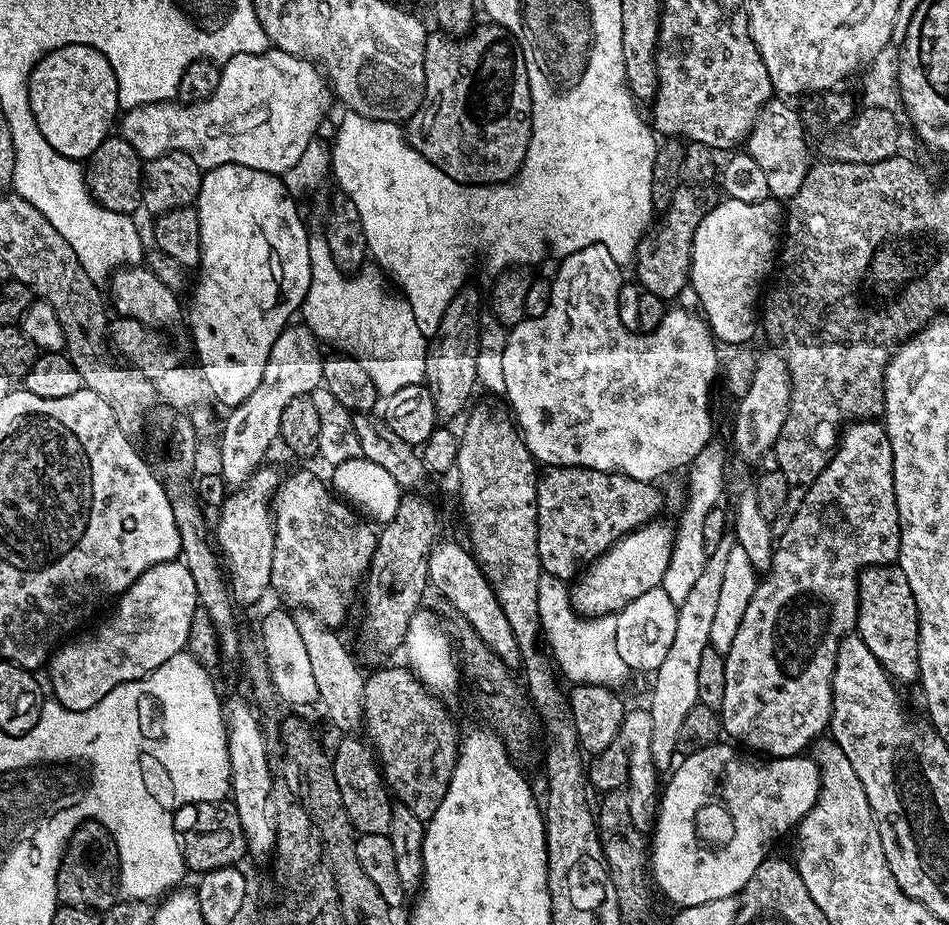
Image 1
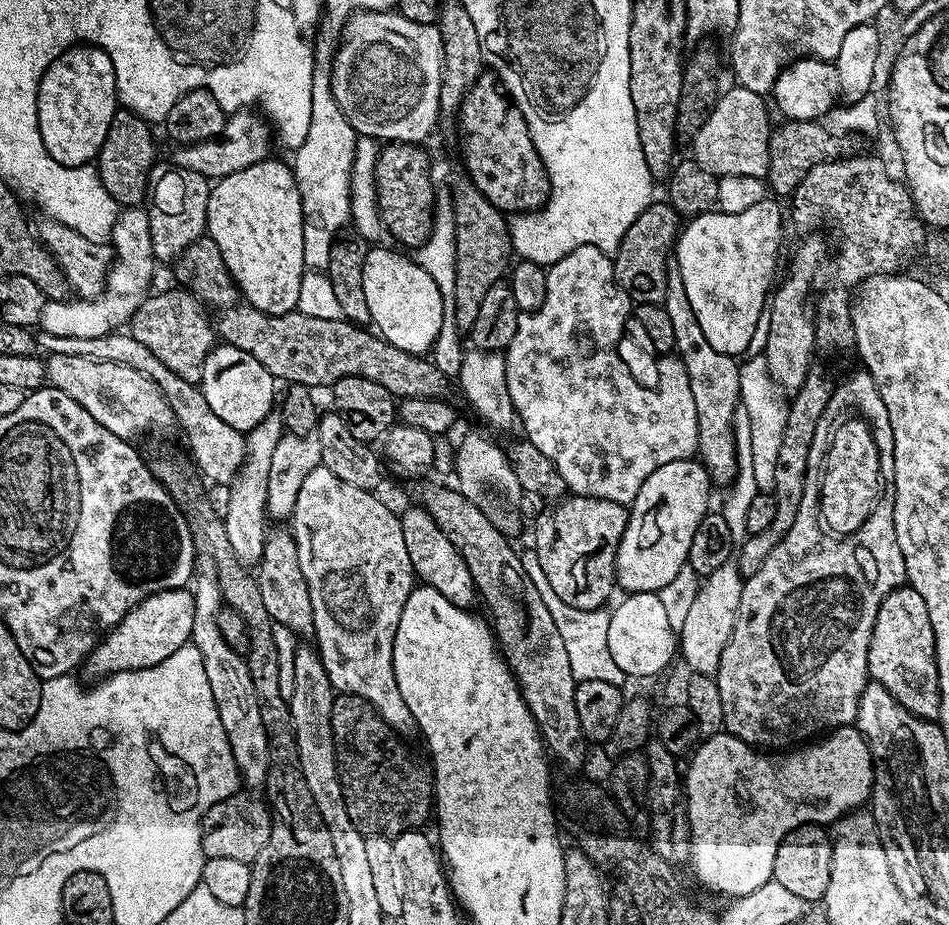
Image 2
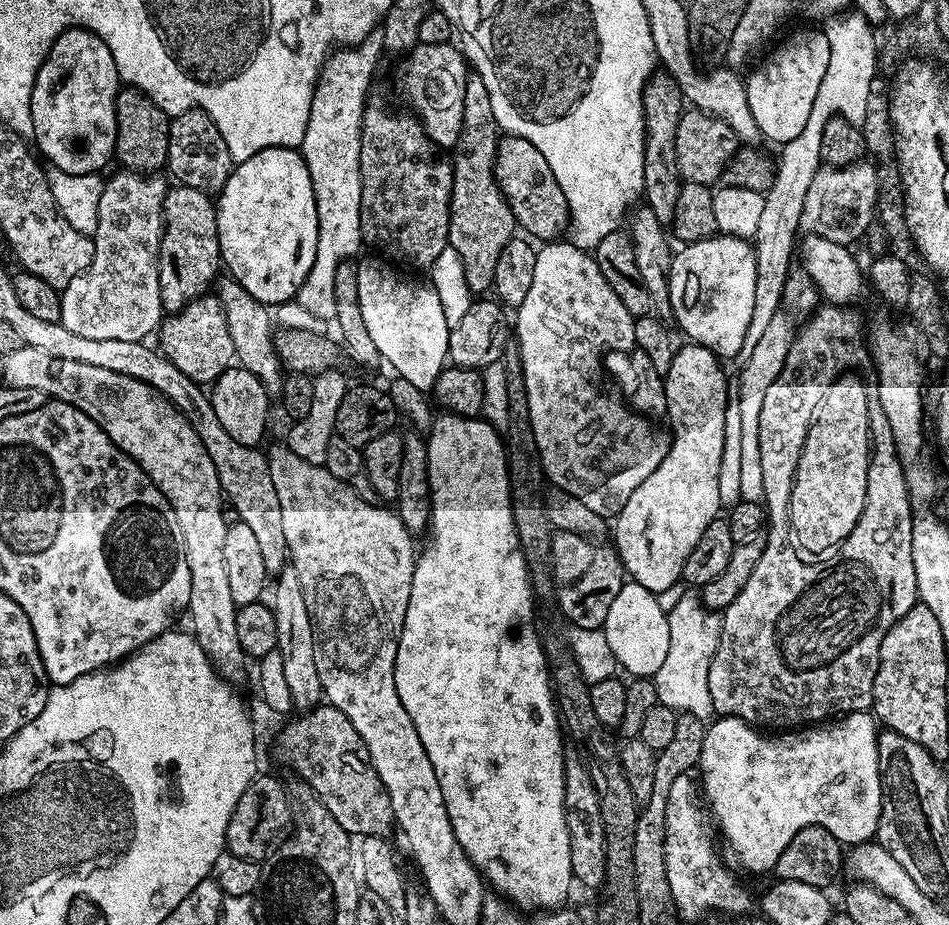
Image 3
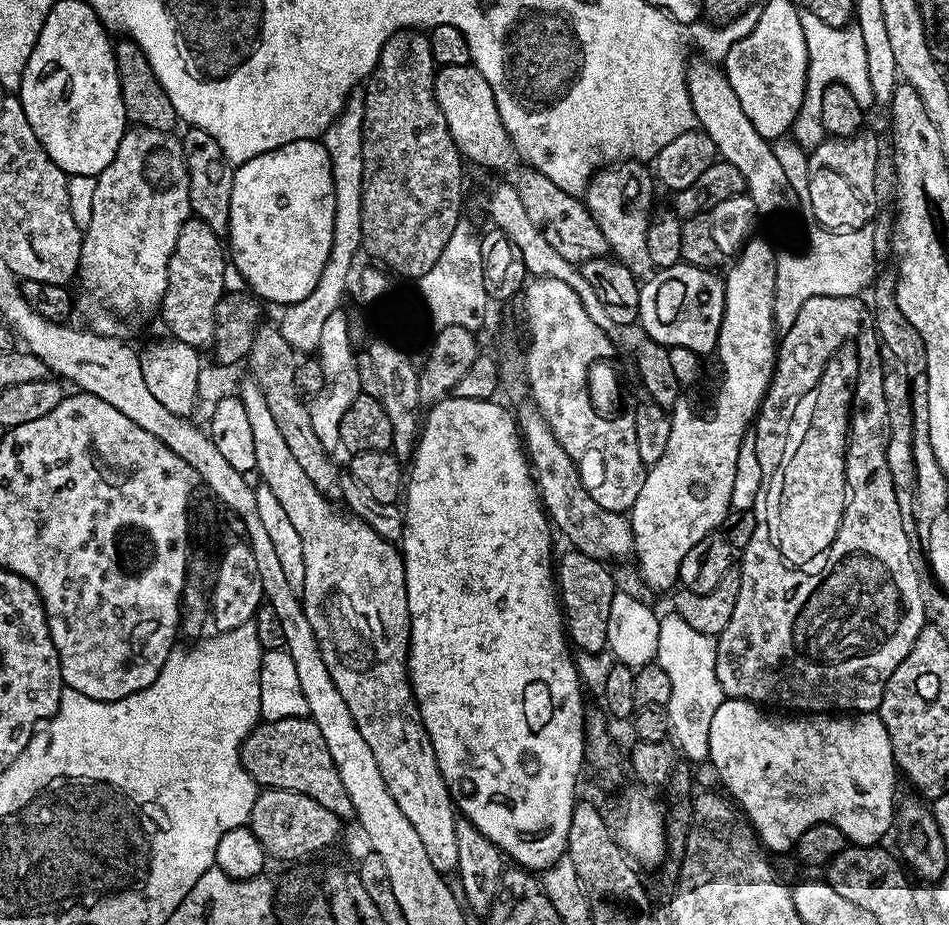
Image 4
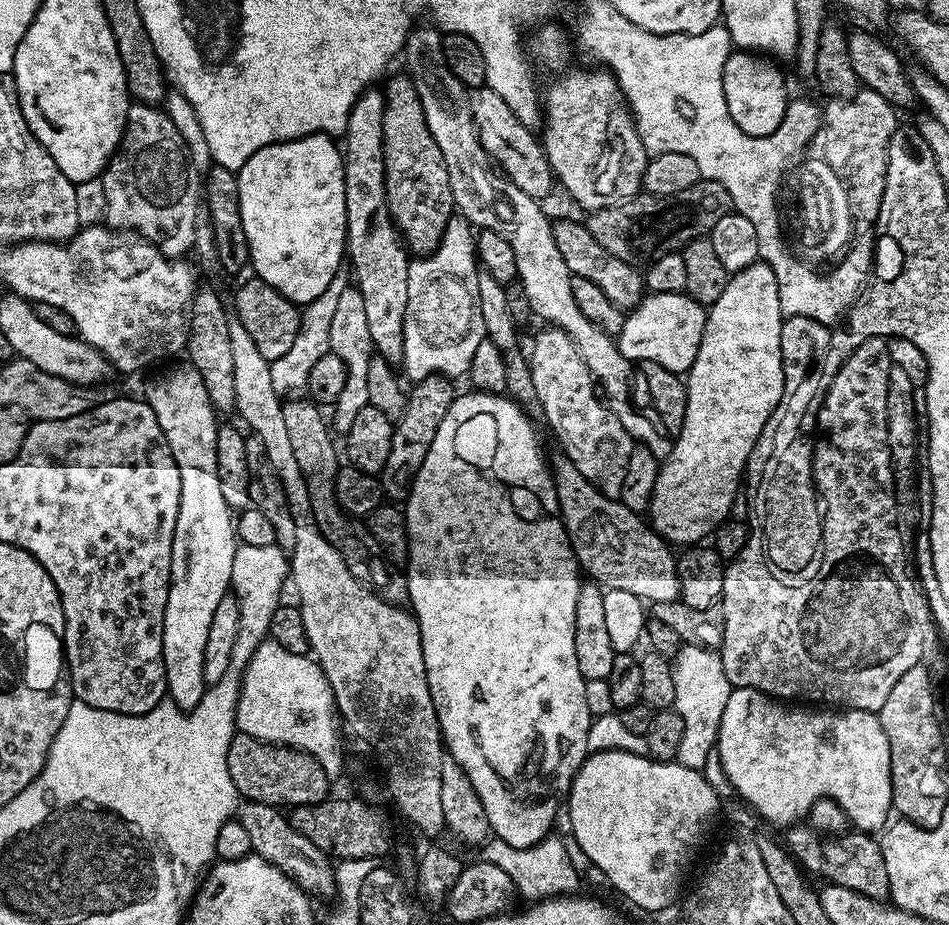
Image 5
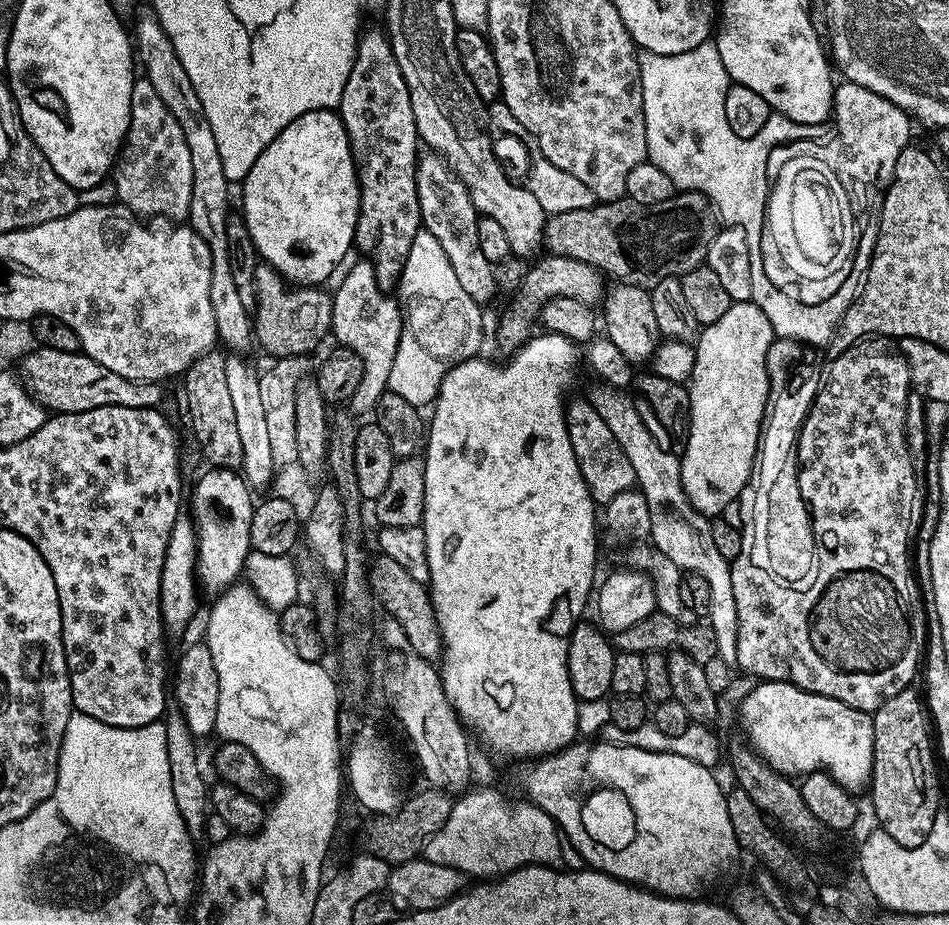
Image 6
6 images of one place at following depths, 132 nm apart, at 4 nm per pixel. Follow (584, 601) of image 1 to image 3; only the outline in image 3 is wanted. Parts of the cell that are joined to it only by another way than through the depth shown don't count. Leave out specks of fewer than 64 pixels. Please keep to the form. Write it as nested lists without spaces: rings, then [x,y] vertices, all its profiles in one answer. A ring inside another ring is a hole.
[[[693,342],[685,343],[685,348],[677,347],[672,353],[672,361],[670,362],[670,370],[663,373],[664,393],[666,394],[666,413],[667,419],[672,419],[672,428],[670,427],[670,443],[668,445],[668,453],[666,458],[662,458],[662,466],[658,466],[658,470],[654,470],[654,474],[650,474],[650,478],[646,478],[646,482],[642,482],[642,486],[638,486],[638,490],[634,490],[634,494],[630,494],[630,502],[626,502],[626,506],[622,506],[619,516],[614,520],[614,547],[620,553],[620,560],[624,563],[624,571],[635,583],[646,586],[648,592],[658,593],[666,590],[667,587],[674,586],[682,580],[683,564],[690,556],[698,544],[698,540],[702,538],[703,531],[710,526],[712,520],[717,519],[721,515],[722,509],[720,499],[718,498],[718,470],[722,467],[722,446],[723,440],[726,438],[726,406],[728,405],[728,381],[729,377],[724,376],[724,372],[720,369],[721,361],[718,357],[707,349],[706,346]]]

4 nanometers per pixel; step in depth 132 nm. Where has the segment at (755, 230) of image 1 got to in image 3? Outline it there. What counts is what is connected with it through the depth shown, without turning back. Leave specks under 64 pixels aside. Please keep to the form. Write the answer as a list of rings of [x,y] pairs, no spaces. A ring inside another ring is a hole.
[[[717,234],[681,247],[672,258],[668,275],[668,301],[672,318],[693,343],[706,346],[722,360],[734,360],[744,344],[754,310],[757,260],[755,247],[743,237]]]

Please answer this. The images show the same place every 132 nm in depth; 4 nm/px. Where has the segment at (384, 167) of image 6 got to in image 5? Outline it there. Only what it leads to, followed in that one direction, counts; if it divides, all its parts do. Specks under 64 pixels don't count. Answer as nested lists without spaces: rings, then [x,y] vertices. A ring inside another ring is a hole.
[[[373,86],[354,102],[342,134],[346,182],[346,256],[352,260],[354,286],[362,294],[373,349],[393,366],[403,362],[403,319],[406,317],[407,270],[410,253],[387,206],[383,154],[384,93]]]

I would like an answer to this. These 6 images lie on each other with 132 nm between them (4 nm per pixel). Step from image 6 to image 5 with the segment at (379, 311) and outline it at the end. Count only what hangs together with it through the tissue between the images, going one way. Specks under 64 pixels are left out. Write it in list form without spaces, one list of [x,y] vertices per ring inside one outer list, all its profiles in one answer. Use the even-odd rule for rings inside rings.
[[[355,286],[344,288],[338,298],[338,306],[334,309],[334,318],[330,322],[330,350],[338,354],[342,362],[346,362],[346,386],[343,387],[342,394],[338,394],[338,402],[331,405],[330,424],[337,433],[340,431],[340,434],[347,434],[350,426],[354,426],[354,418],[358,418],[358,413],[369,404],[366,373],[374,354],[362,294]]]

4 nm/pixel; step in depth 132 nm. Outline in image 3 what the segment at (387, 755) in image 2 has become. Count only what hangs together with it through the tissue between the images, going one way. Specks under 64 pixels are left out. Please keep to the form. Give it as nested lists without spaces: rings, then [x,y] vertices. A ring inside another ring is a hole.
[[[327,702],[293,718],[296,719],[290,721],[276,738],[274,754],[277,760],[289,765],[299,779],[311,786],[316,797],[349,836],[387,837],[395,825],[393,807],[354,724],[342,710]]]

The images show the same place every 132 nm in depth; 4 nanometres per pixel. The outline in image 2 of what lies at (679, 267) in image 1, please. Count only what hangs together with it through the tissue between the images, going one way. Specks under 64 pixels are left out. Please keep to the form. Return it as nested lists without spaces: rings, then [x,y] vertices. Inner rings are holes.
[[[667,202],[649,204],[638,218],[634,218],[634,226],[626,230],[618,250],[612,256],[612,269],[618,286],[627,294],[629,301],[636,304],[663,304],[668,285],[668,270],[674,245],[682,229],[682,217]]]

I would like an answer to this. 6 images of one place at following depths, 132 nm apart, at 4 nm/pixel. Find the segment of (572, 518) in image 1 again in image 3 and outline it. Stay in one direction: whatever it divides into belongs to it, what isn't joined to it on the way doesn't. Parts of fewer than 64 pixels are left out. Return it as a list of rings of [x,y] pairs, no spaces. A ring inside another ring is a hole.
[[[556,532],[552,538],[552,580],[556,583],[555,603],[560,604],[560,612],[571,627],[603,629],[608,622],[610,605],[624,591],[626,573],[615,547],[578,534]]]

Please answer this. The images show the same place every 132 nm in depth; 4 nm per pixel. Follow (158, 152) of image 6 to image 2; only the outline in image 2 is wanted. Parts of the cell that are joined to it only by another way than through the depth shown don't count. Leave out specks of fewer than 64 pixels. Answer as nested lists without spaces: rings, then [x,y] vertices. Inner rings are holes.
[[[140,206],[121,207],[116,213],[110,243],[115,252],[110,271],[110,291],[95,300],[45,299],[38,325],[40,332],[58,334],[58,338],[98,338],[123,329],[131,321],[133,314],[140,309],[144,297],[149,295],[148,283],[152,280],[154,257],[147,211]]]

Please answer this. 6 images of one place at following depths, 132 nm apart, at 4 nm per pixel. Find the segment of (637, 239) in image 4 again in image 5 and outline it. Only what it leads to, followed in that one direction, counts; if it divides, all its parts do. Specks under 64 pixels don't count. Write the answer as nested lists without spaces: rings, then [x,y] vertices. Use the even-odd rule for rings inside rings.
[[[603,66],[591,67],[572,68],[554,77],[548,84],[548,93],[542,96],[544,155],[548,157],[559,187],[561,184],[572,195],[573,202],[581,204],[584,210],[608,208],[611,204],[621,204],[623,200],[637,195],[644,183],[644,171],[650,159],[615,76]]]

